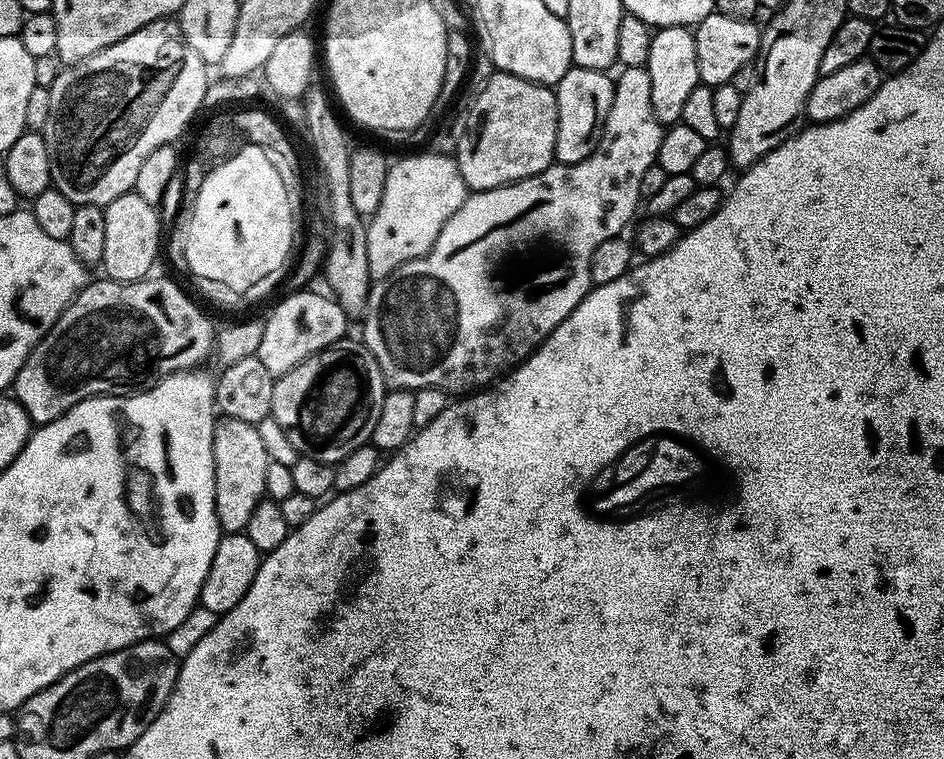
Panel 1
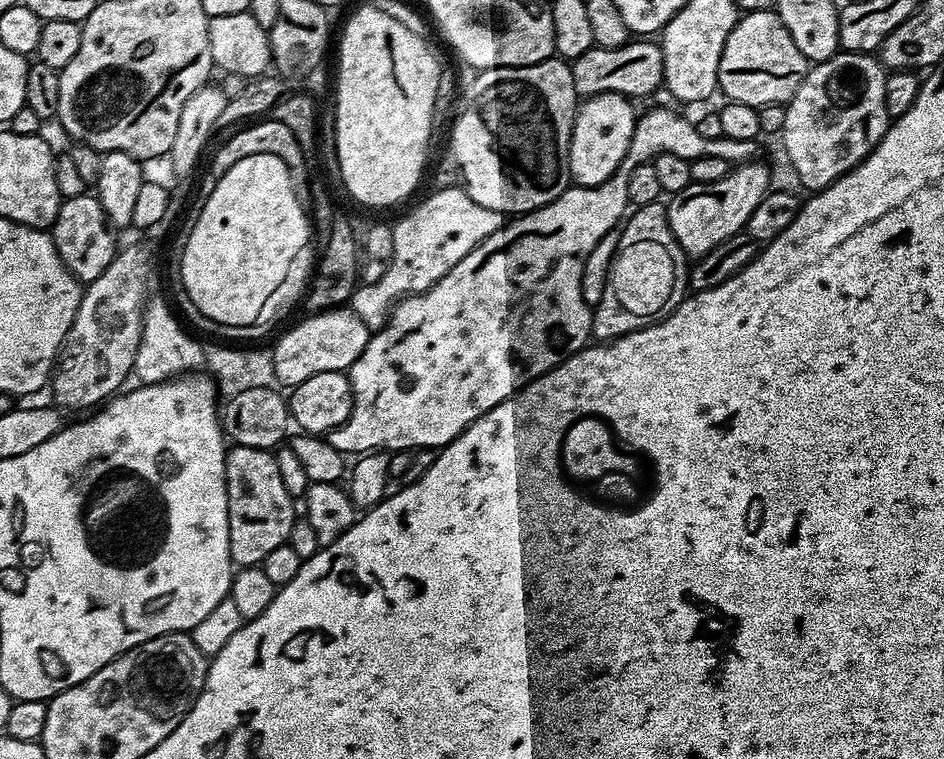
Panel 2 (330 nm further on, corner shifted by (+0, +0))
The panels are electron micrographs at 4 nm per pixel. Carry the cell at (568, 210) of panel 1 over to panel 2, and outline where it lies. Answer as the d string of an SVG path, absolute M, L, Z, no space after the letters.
M652 108L645 116L643 113L634 126L634 134L630 138L630 150L626 150L626 158L622 158L618 170L613 176L606 178L606 182L589 188L570 186L562 195L554 198L554 202L509 219L498 230L494 230L494 234L490 234L490 238L486 238L478 246L474 246L474 250L470 250L470 254L466 254L466 258L462 258L462 262L458 262L458 266L454 266L454 270L450 270L438 282L434 282L434 286L430 286L426 292L407 296L388 313L387 322L377 332L369 335L368 344L362 350L362 354L352 363L350 369L352 381L350 418L346 418L346 422L342 422L342 426L338 426L333 432L327 433L326 439L330 442L330 446L334 446L334 450L345 454L351 454L351 452L363 454L381 450L393 454L422 448L439 450L450 442L454 442L454 438L461 436L475 420L482 418L482 414L494 410L494 406L498 406L506 398L510 398L521 388L526 387L531 380L536 380L542 374L546 374L551 368L558 366L567 356L574 355L589 343L592 336L593 309L582 298L582 270L586 266L586 258L590 258L590 250L594 250L594 246L598 246L598 242L602 242L602 238L606 238L606 234L617 231L618 225L625 219L630 208L628 202L630 170L634 170L634 166L647 164L663 152L678 154L678 158L686 158L690 162L698 158L720 157L726 159L729 164L747 163L759 155L757 153L758 145L756 140L726 138L724 135L718 138L702 138L702 134L698 134L695 123L691 119L688 121L686 117L679 116L672 108Z

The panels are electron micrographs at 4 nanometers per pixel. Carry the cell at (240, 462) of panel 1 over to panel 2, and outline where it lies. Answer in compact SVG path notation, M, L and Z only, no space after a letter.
M237 444L227 449L224 477L228 491L228 541L236 566L263 565L266 554L288 542L298 512L292 509L294 497L282 486L278 462L269 449Z

